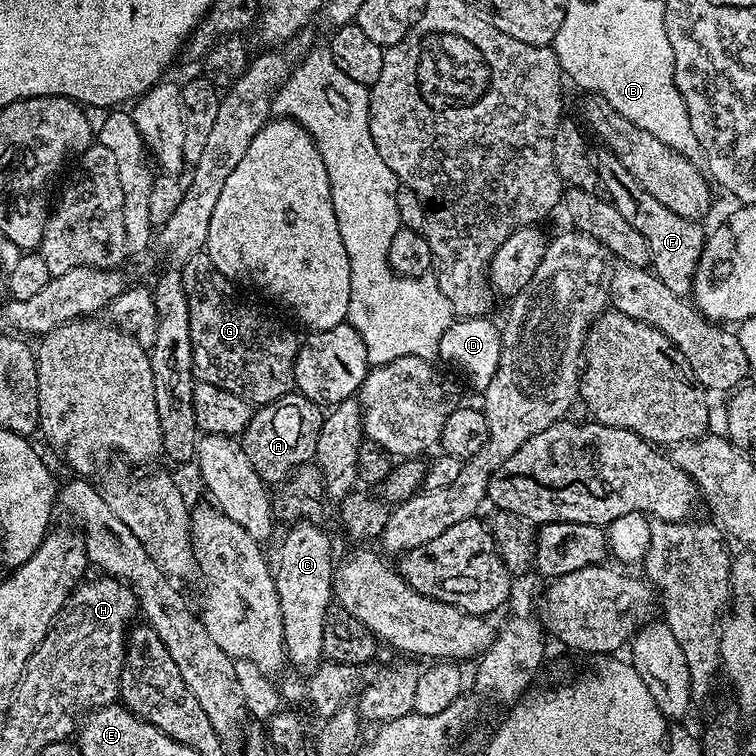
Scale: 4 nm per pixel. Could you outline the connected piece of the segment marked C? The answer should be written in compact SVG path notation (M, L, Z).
M316 522L293 523L280 544L280 565L274 568L278 602L282 610L284 651L290 664L301 668L304 674L311 674L322 663L322 634L330 619L328 607L334 604L332 544L320 527Z

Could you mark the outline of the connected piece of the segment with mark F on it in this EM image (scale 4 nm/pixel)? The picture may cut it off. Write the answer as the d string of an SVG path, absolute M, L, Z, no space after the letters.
M600 146L597 149L594 152L596 173L607 199L611 200L618 214L622 214L622 218L626 218L626 222L630 222L630 226L634 226L634 230L638 230L638 234L646 238L652 258L651 271L673 294L687 297L692 291L692 280L696 277L700 255L704 252L705 229L700 229L699 223L682 218L674 210L662 206L662 202L658 202L654 194L646 194L638 178L634 178L634 174L630 174L630 170L626 170L626 166L618 162L618 158L614 158L609 148Z

